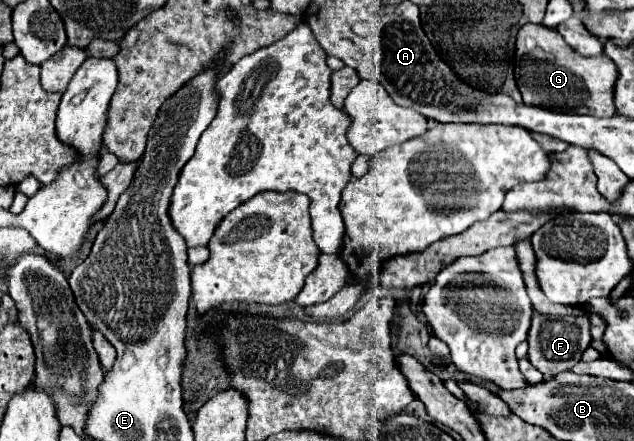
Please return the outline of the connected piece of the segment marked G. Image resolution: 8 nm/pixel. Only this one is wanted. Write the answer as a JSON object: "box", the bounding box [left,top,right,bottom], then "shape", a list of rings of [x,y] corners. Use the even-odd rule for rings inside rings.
{"box":[516,24,618,118],"shape":[[[526,24],[518,32],[516,50],[520,56],[520,70],[518,70],[518,88],[522,92],[522,98],[526,104],[536,104],[540,108],[548,108],[554,112],[564,114],[590,114],[598,118],[610,118],[616,114],[614,106],[614,86],[618,78],[616,64],[604,56],[582,56],[562,40],[562,36],[556,30],[550,30],[542,24]],[[530,36],[538,42],[536,50],[528,52],[524,46],[524,38]],[[530,66],[530,68],[528,68]],[[530,70],[530,72],[526,72]],[[536,72],[536,74],[534,74]]]}

